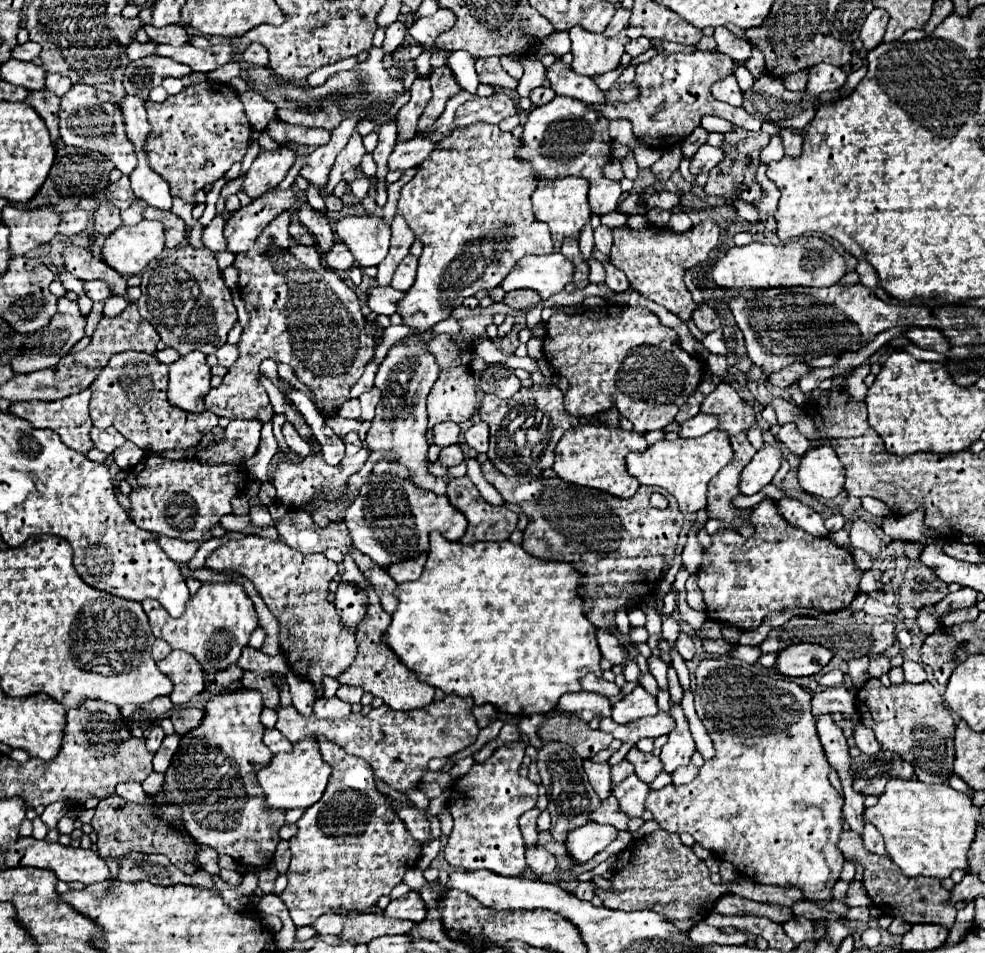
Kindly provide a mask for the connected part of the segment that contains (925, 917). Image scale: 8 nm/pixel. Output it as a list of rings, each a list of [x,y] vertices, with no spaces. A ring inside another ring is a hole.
[[[853,830],[841,832],[837,846],[847,860],[855,860],[857,864],[863,866],[863,886],[867,888],[873,906],[877,906],[883,914],[891,918],[903,918],[909,924],[941,924],[945,928],[953,926],[957,910],[947,902],[949,892],[941,886],[937,878],[907,878],[897,868],[897,864],[893,864],[893,860],[889,860],[887,856],[873,856],[869,850],[865,850],[861,836]]]

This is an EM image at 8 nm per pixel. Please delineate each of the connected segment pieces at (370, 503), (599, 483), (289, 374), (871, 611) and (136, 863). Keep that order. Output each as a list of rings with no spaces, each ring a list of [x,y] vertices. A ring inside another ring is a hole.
[[[397,474],[371,476],[349,504],[345,524],[351,532],[353,546],[379,566],[389,566],[393,562],[425,554],[429,550],[429,534],[433,530],[439,530],[447,540],[457,542],[467,528],[465,516],[449,504],[447,496],[437,496]]]
[[[579,424],[579,426],[567,430],[565,436],[561,438],[561,442],[557,444],[553,470],[565,482],[595,488],[595,490],[601,490],[611,496],[627,500],[637,492],[639,482],[627,474],[625,456],[629,452],[645,452],[645,448],[647,448],[647,442],[639,432],[625,432],[621,428],[613,430],[607,426]]]
[[[278,363],[277,366],[278,374],[281,378],[287,380],[291,385],[295,386],[296,388],[299,388],[299,390],[301,390],[302,392],[305,392],[305,394],[307,394],[314,402],[313,393],[303,383],[299,381],[289,365]]]
[[[869,597],[864,604],[863,611],[870,616],[897,615],[899,608],[895,605],[881,605],[879,601]]]
[[[127,854],[119,862],[119,880],[121,882],[153,882],[161,886],[173,886],[173,884],[187,884],[187,886],[199,886],[199,888],[209,888],[215,890],[213,876],[205,872],[203,868],[195,872],[193,876],[187,876],[179,872],[177,866],[169,862],[169,858],[161,854]]]

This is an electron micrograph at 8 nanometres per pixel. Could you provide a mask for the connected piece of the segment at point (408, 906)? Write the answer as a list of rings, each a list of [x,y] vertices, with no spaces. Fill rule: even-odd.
[[[409,892],[403,898],[391,900],[391,904],[383,912],[387,918],[403,918],[411,922],[421,922],[425,918],[425,904],[417,892]]]

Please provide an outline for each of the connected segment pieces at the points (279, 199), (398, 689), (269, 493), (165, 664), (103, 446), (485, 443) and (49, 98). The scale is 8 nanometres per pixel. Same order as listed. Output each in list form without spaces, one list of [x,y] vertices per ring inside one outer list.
[[[291,188],[271,190],[261,200],[253,200],[249,206],[235,212],[225,226],[227,250],[237,254],[253,248],[253,242],[263,232],[263,228],[281,212],[295,208],[295,202],[297,194]]]
[[[345,556],[343,566],[345,566],[345,572],[343,572],[341,580],[353,580],[353,584],[361,584],[361,588],[365,588],[369,592],[369,608],[367,608],[367,614],[365,614],[365,620],[357,626],[357,642],[359,642],[357,660],[353,662],[353,666],[349,668],[349,672],[345,672],[339,678],[339,682],[341,684],[351,684],[351,686],[361,686],[365,692],[371,692],[373,696],[383,698],[383,702],[387,706],[391,706],[393,710],[409,712],[409,710],[425,708],[427,704],[433,702],[435,688],[429,686],[429,684],[421,684],[417,680],[417,676],[413,676],[413,672],[409,672],[405,668],[405,664],[401,664],[401,660],[397,660],[397,656],[393,656],[393,652],[389,652],[387,648],[383,648],[381,638],[383,638],[385,630],[389,628],[391,616],[381,608],[379,598],[377,598],[375,590],[371,588],[369,580],[363,578],[363,574],[357,568],[357,564],[349,556]]]
[[[265,482],[265,484],[261,486],[261,490],[259,490],[259,500],[261,500],[263,506],[269,506],[269,504],[275,502],[275,488],[273,488],[273,484]]]
[[[173,650],[165,660],[157,662],[157,668],[173,682],[173,692],[169,698],[175,706],[191,702],[193,696],[205,690],[203,672],[197,668],[197,660],[193,660],[193,656],[187,652]]]
[[[93,428],[91,430],[91,440],[93,440],[94,446],[97,449],[111,454],[116,447],[124,443],[125,438],[116,428],[105,428],[105,430]]]
[[[477,422],[477,424],[473,424],[473,426],[465,432],[465,440],[467,440],[467,444],[469,444],[471,448],[475,448],[479,454],[481,454],[481,452],[487,452],[487,448],[489,448],[489,430],[485,428],[485,424]]]
[[[37,90],[37,92],[29,92],[29,96],[25,98],[25,102],[45,120],[49,132],[51,132],[51,140],[57,142],[59,138],[59,96],[55,96],[49,90]]]

